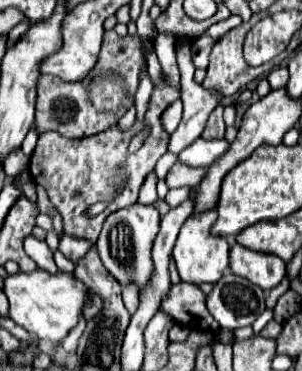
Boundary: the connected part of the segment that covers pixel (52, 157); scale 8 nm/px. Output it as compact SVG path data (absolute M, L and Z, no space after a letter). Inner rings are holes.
M161 75L161 83L153 87L153 93L149 99L149 109L147 109L143 121L135 121L131 125L131 129L127 129L127 131L121 131L115 123L103 133L85 137L85 141L69 141L67 137L61 137L57 131L39 135L35 155L31 155L31 161L29 161L29 173L37 185L43 185L47 189L51 203L59 209L59 213L63 217L63 233L65 235L89 237L89 241L97 241L103 221L111 213L115 213L123 207L129 207L137 201L143 181L153 171L157 159L167 151L167 145L169 145L169 133L161 125L161 113L167 109L167 105L171 105L179 97L181 97L179 89L169 85L167 77ZM145 125L151 125L149 139L143 143L143 147L137 153L129 153L127 151L129 141ZM125 177L129 177L125 189L121 191L121 195L117 199L113 199L115 189L121 187ZM77 191L79 191L79 195L75 195ZM99 201L109 201L107 209L95 217L87 217L87 209Z

